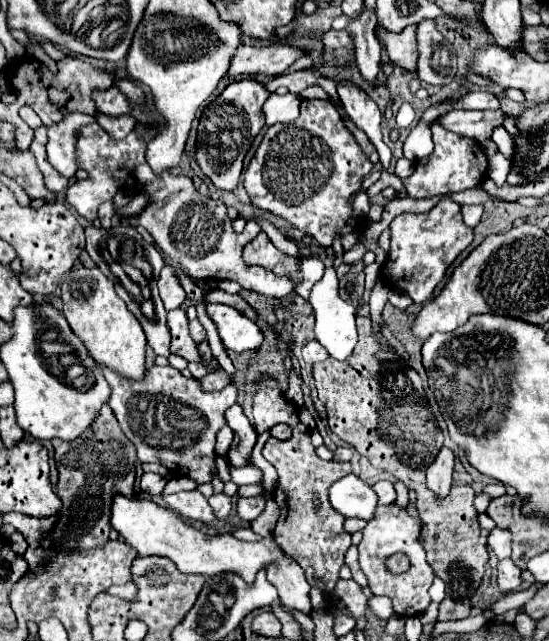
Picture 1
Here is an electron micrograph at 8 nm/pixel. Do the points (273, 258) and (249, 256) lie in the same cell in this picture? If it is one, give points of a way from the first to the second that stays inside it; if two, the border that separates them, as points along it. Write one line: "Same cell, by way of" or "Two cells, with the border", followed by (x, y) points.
Same cell, by way of (261, 258)

